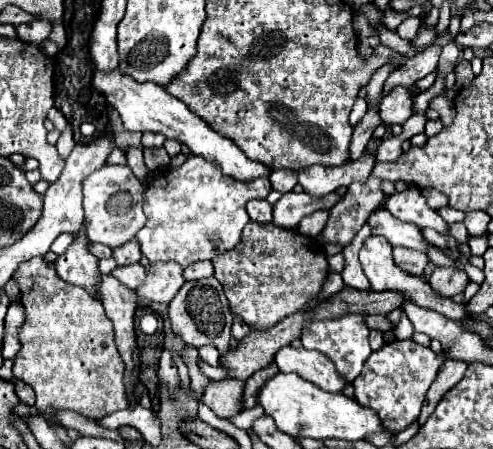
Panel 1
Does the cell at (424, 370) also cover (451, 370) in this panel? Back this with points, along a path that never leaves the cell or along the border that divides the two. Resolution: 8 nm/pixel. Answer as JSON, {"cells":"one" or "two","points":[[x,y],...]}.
{"cells":"two","points":[[418,420],[423,402],[425,401],[427,390],[429,390],[431,384],[434,382],[437,372],[439,371],[439,368],[445,363],[446,358]]}

